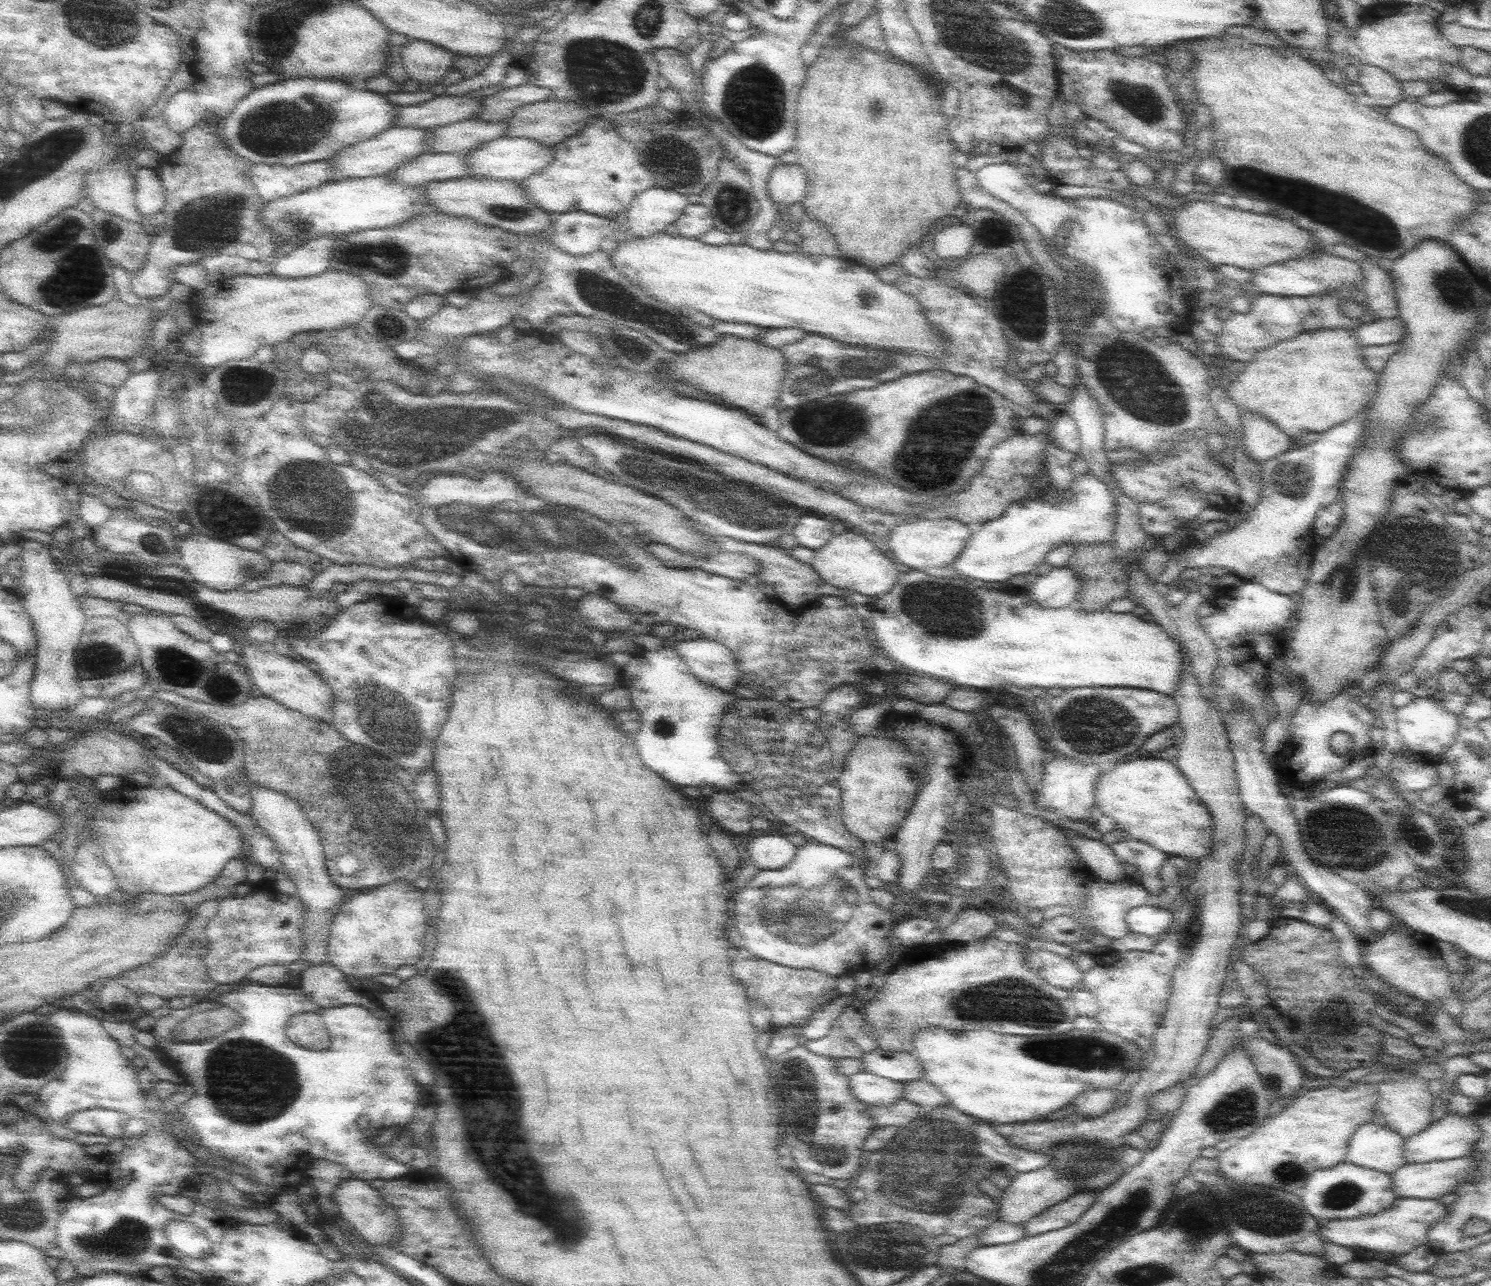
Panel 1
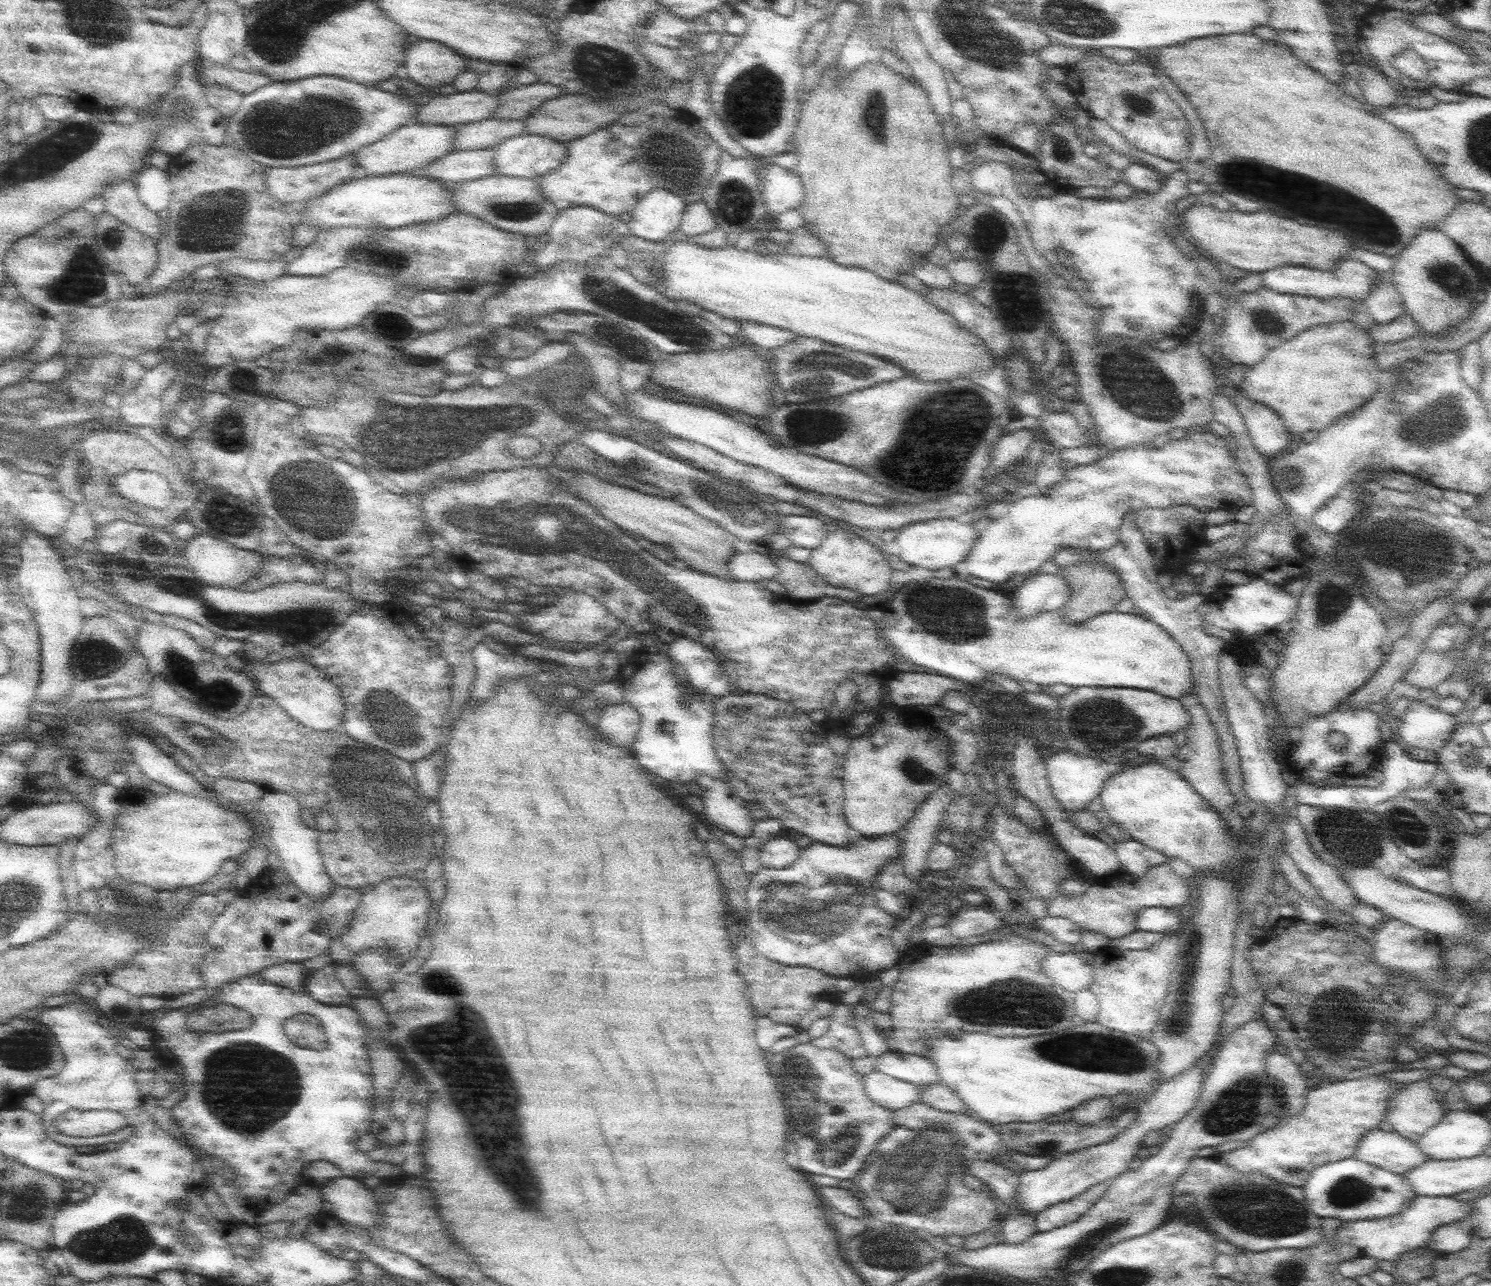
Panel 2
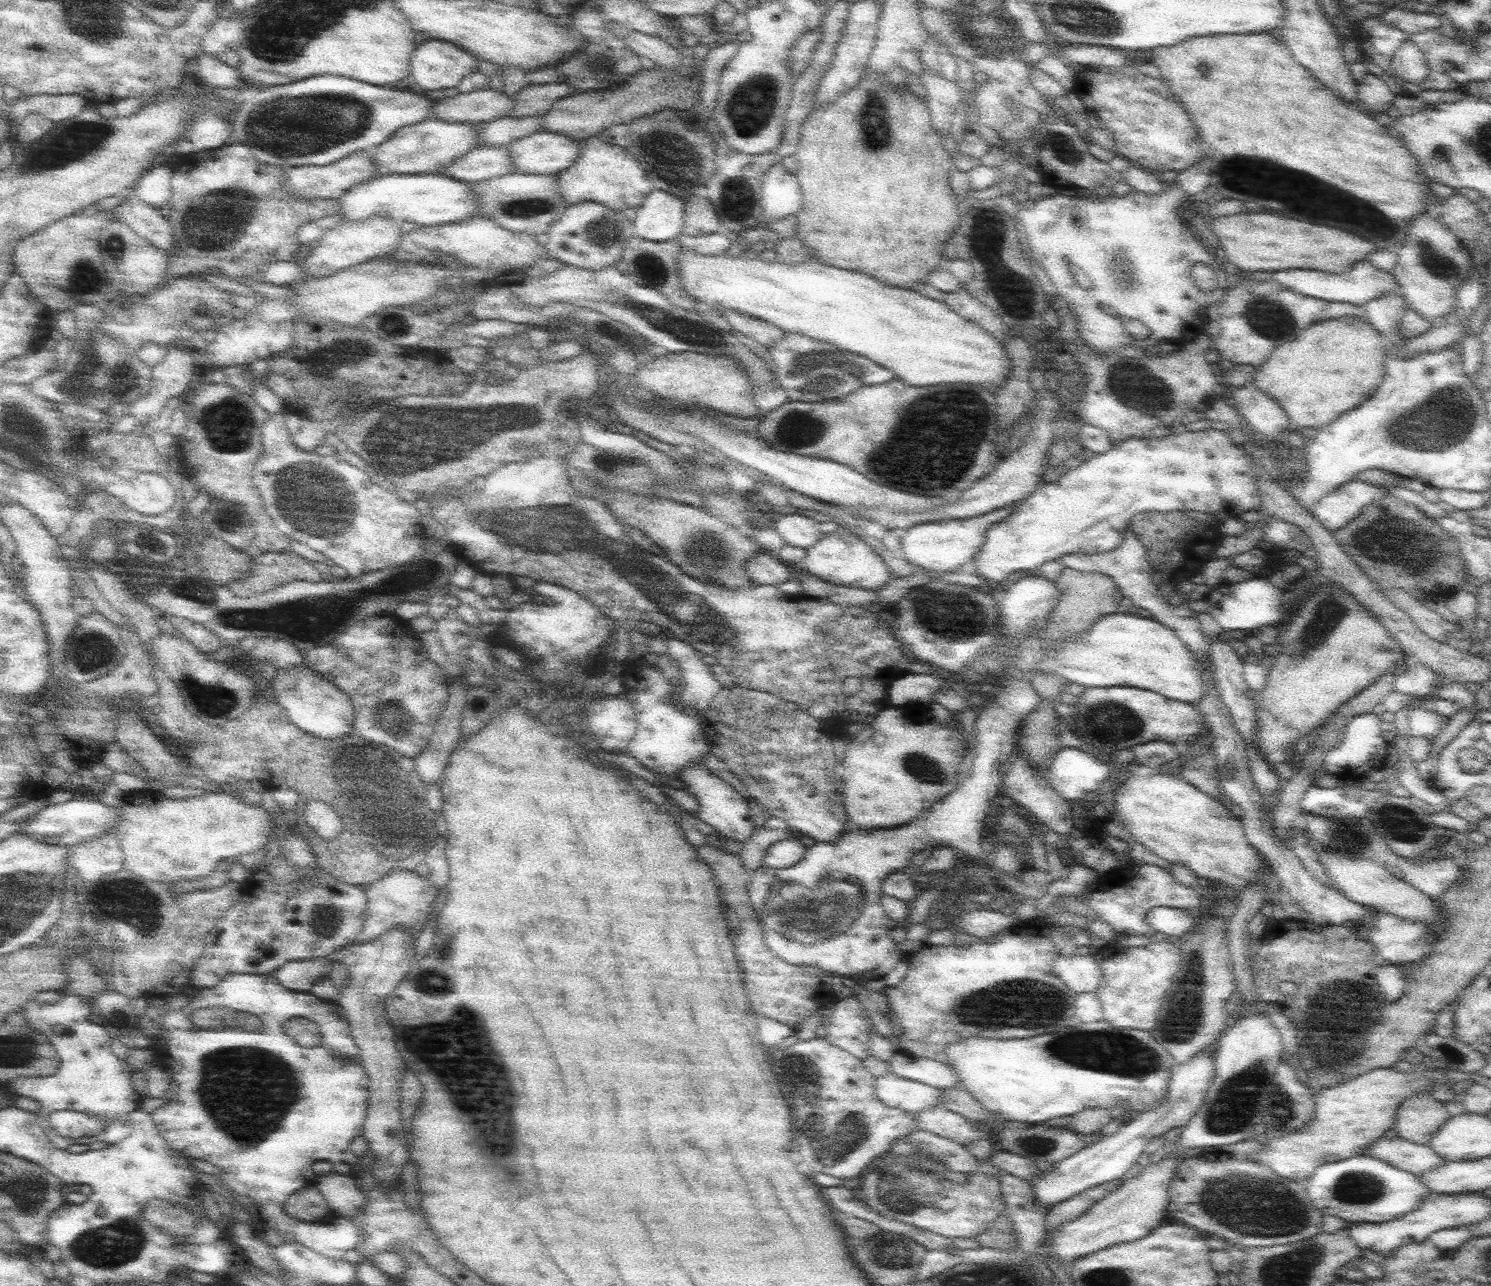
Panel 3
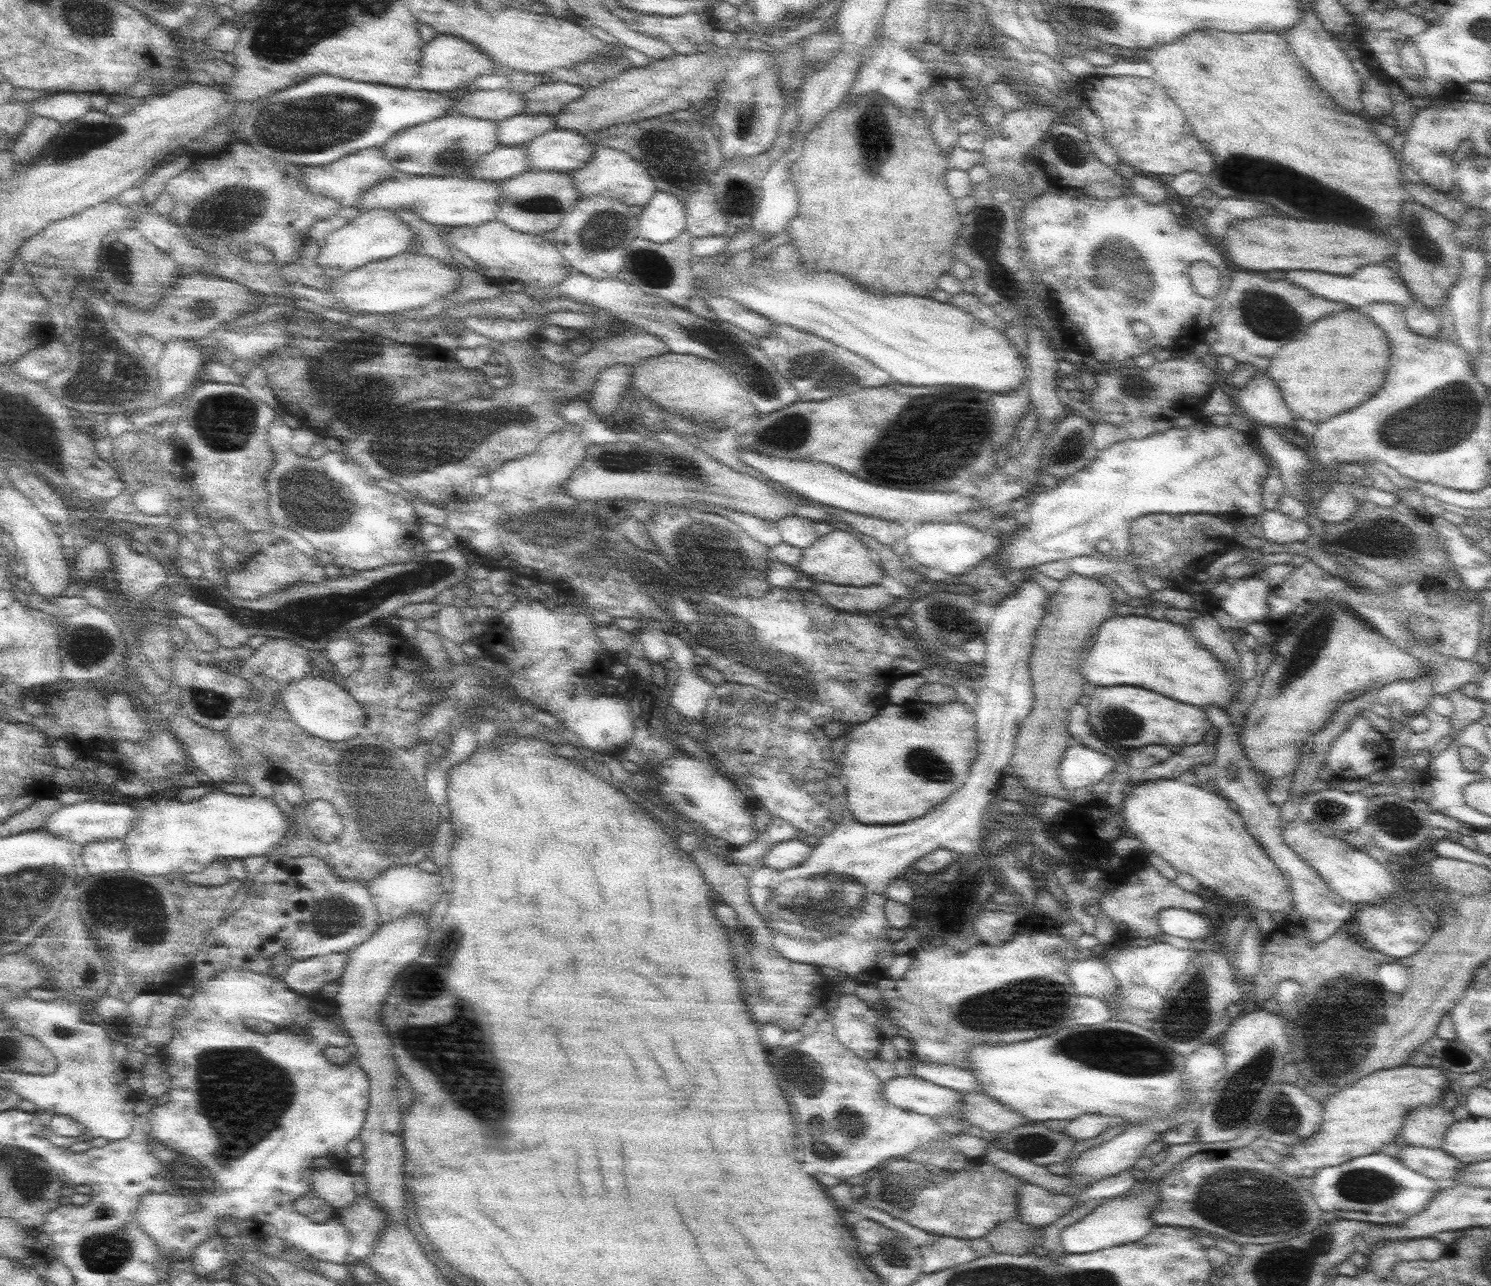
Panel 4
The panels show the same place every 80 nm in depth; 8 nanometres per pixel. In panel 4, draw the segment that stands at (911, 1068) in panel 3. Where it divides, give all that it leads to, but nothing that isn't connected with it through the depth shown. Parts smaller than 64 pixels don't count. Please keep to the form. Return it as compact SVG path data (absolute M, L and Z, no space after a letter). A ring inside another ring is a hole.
M908 1056L908 1062L914 1063L910 1075L925 1078L946 1088L952 1088L962 1095L966 1093L982 1093L982 1085L970 1069L962 1069L952 1065L937 1062L923 1062L913 1056Z

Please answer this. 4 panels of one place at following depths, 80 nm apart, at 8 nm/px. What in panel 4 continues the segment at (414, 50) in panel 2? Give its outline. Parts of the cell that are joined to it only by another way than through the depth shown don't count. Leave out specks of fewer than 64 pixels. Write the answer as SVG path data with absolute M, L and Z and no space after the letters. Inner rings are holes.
M442 34L438 38L434 38L421 49L418 74L422 77L424 88L447 93L456 88L466 89L480 76L494 75L498 65L488 54L482 54L482 52L483 50L479 49L476 44L464 40L464 38L452 36L452 34Z

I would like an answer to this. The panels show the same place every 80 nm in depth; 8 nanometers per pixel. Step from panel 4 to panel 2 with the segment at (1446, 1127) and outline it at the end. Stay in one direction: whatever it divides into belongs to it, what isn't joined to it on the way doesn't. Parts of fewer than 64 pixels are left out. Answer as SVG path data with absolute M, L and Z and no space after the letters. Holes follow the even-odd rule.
M1428 1080L1403 1084L1398 1095L1388 1099L1386 1112L1387 1127L1415 1143L1445 1115Z

